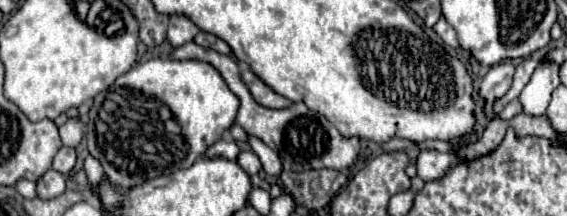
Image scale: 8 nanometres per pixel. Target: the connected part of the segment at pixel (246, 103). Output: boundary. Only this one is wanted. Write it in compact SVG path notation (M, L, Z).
M186 43L182 47L176 47L170 53L172 59L198 59L198 61L208 61L210 65L214 65L220 75L224 77L224 81L228 83L230 91L240 99L240 109L238 109L238 117L236 123L248 133L254 135L258 139L262 139L270 149L276 147L278 157L282 159L284 171L308 171L308 169L348 169L360 151L360 139L358 137L342 137L338 133L338 129L320 113L308 109L304 103L292 103L286 109L268 109L262 107L260 103L254 101L254 97L250 95L248 87L244 85L244 81L240 79L240 71L238 65L232 57L216 53L214 49L206 49L192 43Z

